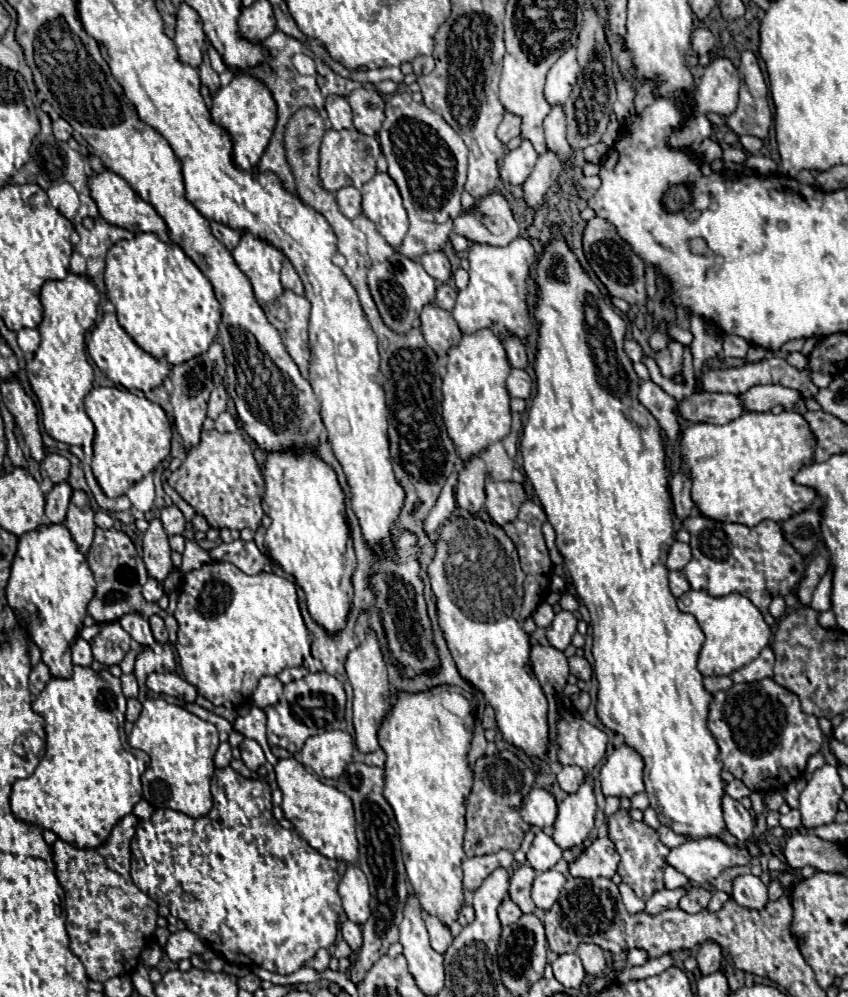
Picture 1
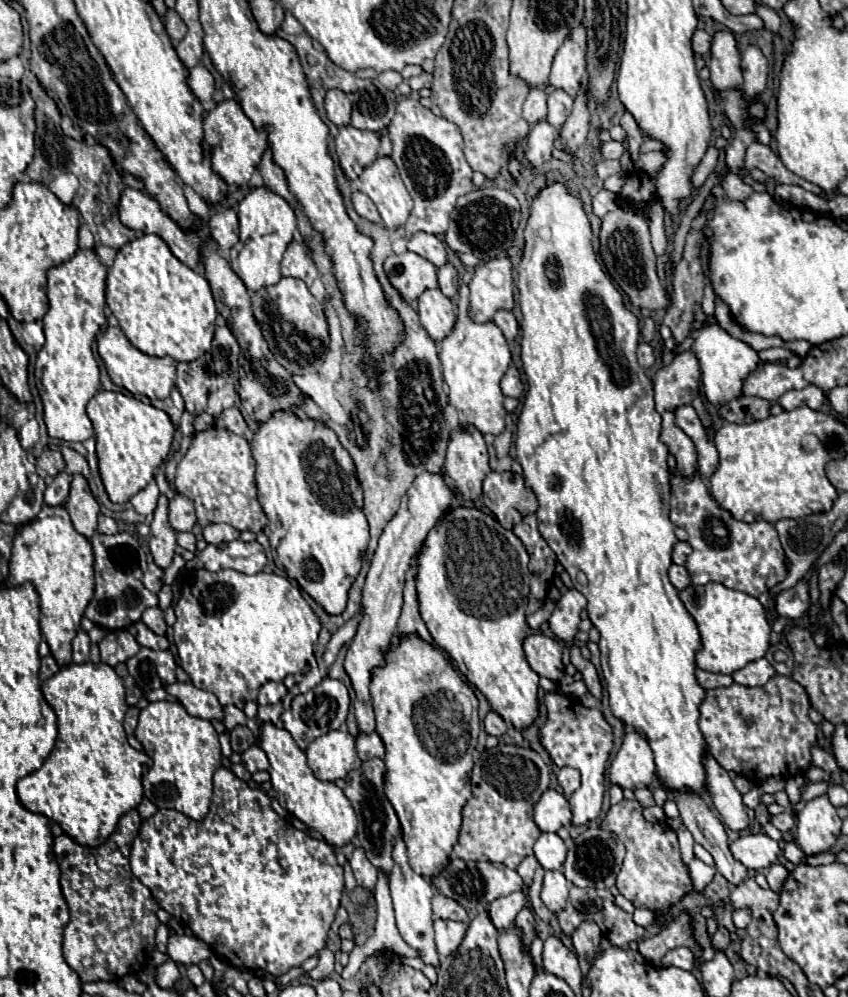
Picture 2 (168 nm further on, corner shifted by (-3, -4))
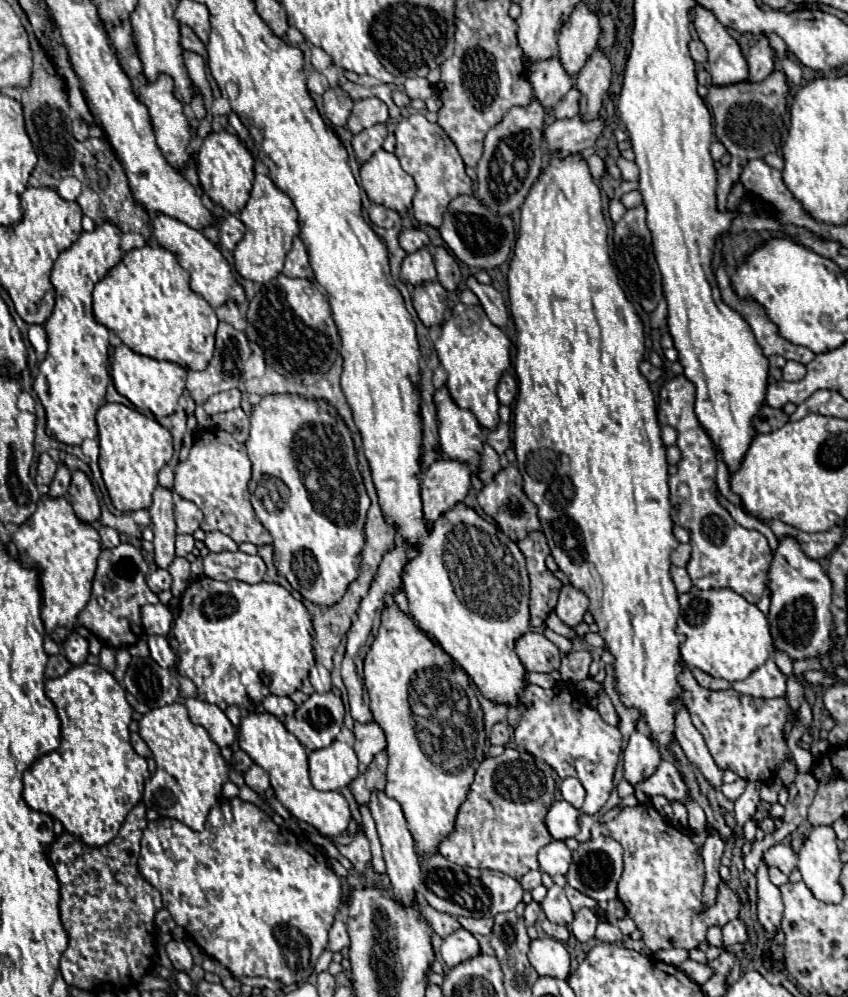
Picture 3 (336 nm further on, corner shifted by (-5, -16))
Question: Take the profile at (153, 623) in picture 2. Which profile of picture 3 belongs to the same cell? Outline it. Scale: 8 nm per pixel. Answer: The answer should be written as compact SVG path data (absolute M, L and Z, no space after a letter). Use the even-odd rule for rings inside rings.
M145 604L141 608L141 620L143 620L145 634L165 636L171 630L173 616L165 604Z

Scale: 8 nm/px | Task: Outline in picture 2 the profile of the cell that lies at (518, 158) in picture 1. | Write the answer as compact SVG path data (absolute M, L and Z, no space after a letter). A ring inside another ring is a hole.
M541 120L539 124L535 124L527 136L523 160L533 168L543 166L547 158L551 158L551 148L555 138L559 138L559 132L555 132L555 128L551 128L547 122Z

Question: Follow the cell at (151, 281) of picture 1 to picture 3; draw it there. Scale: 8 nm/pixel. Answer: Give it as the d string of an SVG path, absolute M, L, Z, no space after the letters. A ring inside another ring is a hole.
M161 246L135 248L125 252L119 264L115 264L93 288L93 316L107 330L115 332L125 346L133 352L151 356L155 360L169 360L187 370L205 370L215 344L217 316L209 302L189 288L189 272L183 270L173 252Z

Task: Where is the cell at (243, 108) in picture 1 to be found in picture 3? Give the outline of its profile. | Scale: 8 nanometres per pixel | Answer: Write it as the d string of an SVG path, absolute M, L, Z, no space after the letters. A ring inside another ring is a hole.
M227 130L211 132L203 140L195 162L197 162L197 176L205 196L209 196L217 206L227 210L229 214L241 212L249 200L249 192L253 186L253 166L255 166L255 160L251 152L245 148L245 144Z

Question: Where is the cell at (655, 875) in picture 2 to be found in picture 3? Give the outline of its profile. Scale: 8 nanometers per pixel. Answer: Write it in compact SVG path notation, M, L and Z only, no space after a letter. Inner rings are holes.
M653 804L623 808L617 818L601 826L601 834L615 838L623 846L623 874L617 894L651 952L663 948L693 950L705 942L707 928L725 926L737 918L741 902L725 882L719 884L717 900L711 906L703 906L705 866L699 848L689 832L667 822Z

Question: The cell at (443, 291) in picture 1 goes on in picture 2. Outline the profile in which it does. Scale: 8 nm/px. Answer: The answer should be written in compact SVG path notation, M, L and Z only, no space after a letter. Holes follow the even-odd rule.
M447 262L443 268L437 270L439 276L439 290L447 296L447 298L455 298L457 290L459 290L459 276L457 270Z

